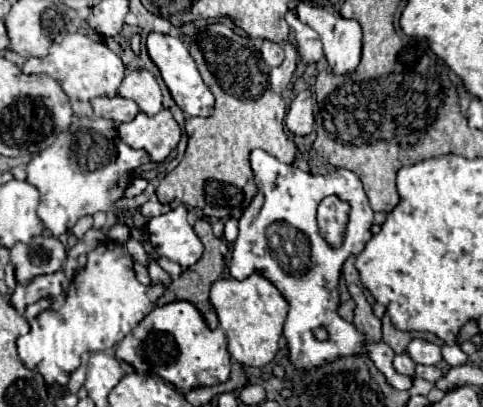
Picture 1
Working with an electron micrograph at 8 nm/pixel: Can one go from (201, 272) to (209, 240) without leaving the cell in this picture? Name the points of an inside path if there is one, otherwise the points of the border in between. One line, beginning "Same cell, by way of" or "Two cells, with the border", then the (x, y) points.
Same cell, by way of (213, 256)

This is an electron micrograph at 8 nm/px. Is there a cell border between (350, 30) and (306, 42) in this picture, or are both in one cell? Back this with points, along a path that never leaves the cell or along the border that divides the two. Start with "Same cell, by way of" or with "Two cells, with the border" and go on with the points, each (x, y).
Two cells, with the border (294, 11), (296, 11), (299, 20), (303, 24), (307, 24), (307, 26), (310, 26), (319, 34), (324, 48), (323, 60)

